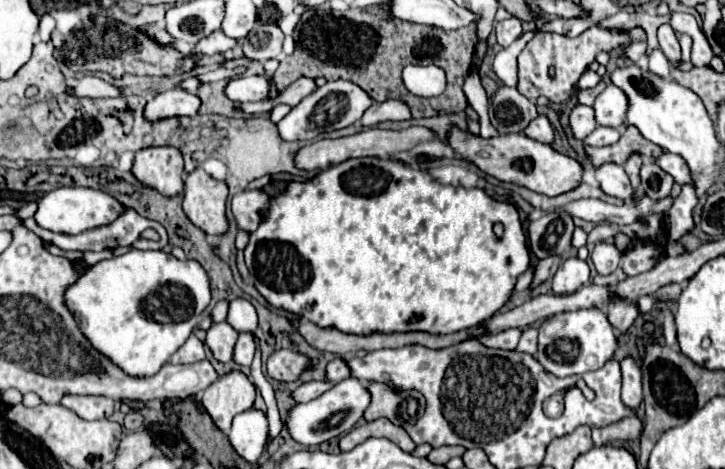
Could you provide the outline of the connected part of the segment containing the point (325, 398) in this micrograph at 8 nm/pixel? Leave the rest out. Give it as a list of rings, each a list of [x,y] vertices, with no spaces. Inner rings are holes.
[[[346,378],[346,380],[336,382],[334,388],[324,392],[320,398],[310,400],[306,404],[294,404],[292,410],[288,412],[286,426],[288,426],[288,432],[290,432],[292,440],[296,440],[298,444],[320,446],[322,442],[328,442],[336,436],[342,436],[342,434],[350,432],[352,426],[362,418],[368,404],[370,404],[370,394],[368,394],[366,386],[356,378]],[[336,414],[340,414],[340,422],[336,426],[328,426],[328,420]]]

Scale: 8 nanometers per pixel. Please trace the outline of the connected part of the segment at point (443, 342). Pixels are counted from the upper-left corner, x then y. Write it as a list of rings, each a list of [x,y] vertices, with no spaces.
[[[296,318],[292,320],[294,328],[298,330],[298,334],[316,350],[322,350],[322,352],[332,352],[332,354],[338,354],[338,356],[344,356],[344,354],[356,354],[358,350],[382,350],[382,348],[402,348],[402,346],[410,346],[410,344],[420,344],[420,346],[428,346],[428,348],[448,348],[452,344],[458,344],[462,340],[468,340],[468,338],[480,338],[484,328],[482,326],[474,326],[470,330],[462,330],[462,332],[454,332],[454,334],[446,334],[446,336],[432,336],[432,334],[424,334],[424,332],[406,332],[406,334],[370,334],[370,336],[352,336],[352,334],[344,334],[336,328],[320,328],[304,318]]]

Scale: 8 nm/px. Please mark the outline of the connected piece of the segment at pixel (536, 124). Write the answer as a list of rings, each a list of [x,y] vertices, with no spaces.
[[[546,116],[534,118],[526,126],[524,134],[530,136],[530,138],[534,138],[534,140],[538,140],[538,142],[542,142],[542,144],[552,144],[552,140],[554,140],[554,132],[552,132],[552,126],[550,126],[550,122],[548,122]]]

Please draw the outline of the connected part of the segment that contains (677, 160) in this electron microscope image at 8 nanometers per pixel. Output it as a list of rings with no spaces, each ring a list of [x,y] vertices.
[[[664,150],[664,152],[656,158],[656,164],[658,164],[664,172],[668,172],[668,174],[670,174],[670,176],[680,184],[680,186],[692,182],[692,180],[690,180],[688,166],[686,166],[686,162],[684,162],[680,156],[670,154],[670,152]]]

